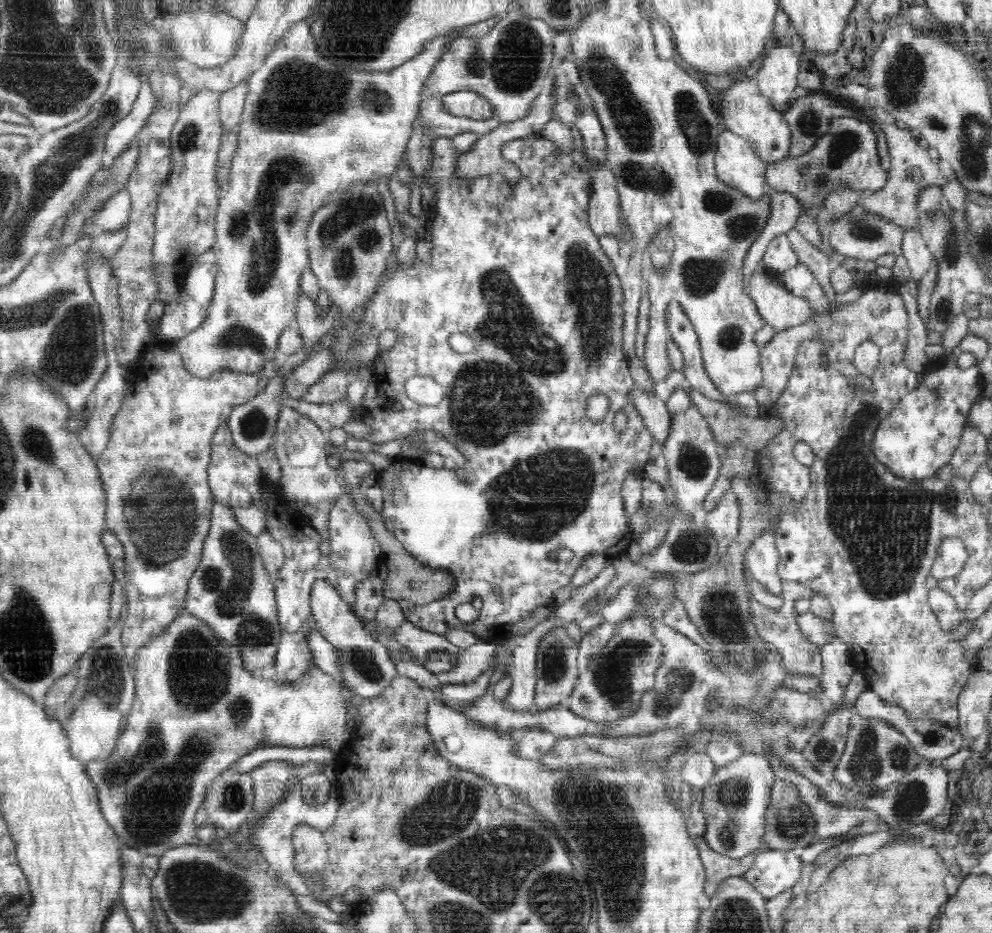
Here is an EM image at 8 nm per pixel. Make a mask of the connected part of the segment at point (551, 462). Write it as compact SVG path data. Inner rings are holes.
M534 134L525 136L524 138L508 140L508 142L503 143L503 146L501 148L503 159L507 160L512 167L520 171L520 182L518 182L518 184L512 185L510 182L507 182L507 180L505 180L506 175L496 173L488 174L486 176L479 176L478 178L473 179L462 179L458 177L458 173L454 173L454 153L451 153L448 147L450 145L450 140L451 137L436 137L434 139L433 145L431 146L431 160L429 162L430 168L428 168L424 176L422 176L422 181L429 181L429 184L431 184L431 188L435 190L436 199L436 210L434 213L430 215L430 231L433 235L433 241L431 242L433 247L431 250L431 259L428 263L423 263L416 256L416 258L414 258L414 260L410 262L410 266L403 266L403 264L401 264L401 262L399 262L398 259L398 262L396 262L396 270L392 272L392 276L390 276L390 278L384 279L384 284L382 284L382 286L379 286L377 288L377 291L375 292L374 296L371 298L369 302L369 306L366 308L366 310L364 310L363 317L361 318L360 322L356 324L357 327L354 326L354 332L352 332L352 341L354 339L368 339L371 338L371 336L379 337L380 334L384 332L384 330L394 330L394 332L396 332L397 341L395 342L395 345L389 351L380 354L374 360L373 374L374 384L376 384L379 390L388 398L390 403L400 402L400 404L402 404L402 409L394 411L394 409L390 408L389 406L376 406L376 408L366 407L363 408L363 411L361 412L361 415L358 417L358 420L360 420L360 422L362 423L368 423L368 426L370 426L370 436L366 438L366 440L369 442L380 444L390 440L398 439L400 437L406 437L414 431L438 431L446 440L454 444L457 447L457 450L459 452L462 452L462 455L466 458L467 464L464 466L455 466L449 464L446 467L440 469L429 467L424 464L420 465L415 461L407 465L407 467L405 467L401 466L396 460L394 460L386 471L380 472L378 475L377 483L379 488L383 490L384 502L384 508L382 508L382 512L380 514L389 532L396 536L400 543L404 545L404 548L416 560L418 560L418 562L421 562L422 564L430 566L432 568L448 569L456 583L455 590L450 592L448 596L444 596L444 598L438 598L438 600L434 600L434 602L430 602L430 604L411 604L408 600L400 599L399 607L403 610L405 620L411 622L414 626L417 626L422 630L428 630L430 632L433 632L434 634L444 635L446 634L446 632L448 632L448 628L460 627L464 630L467 630L468 632L471 632L472 634L475 634L480 640L501 641L506 637L510 637L512 635L511 626L515 622L518 622L518 620L524 618L524 616L528 616L531 612L534 612L534 610L536 610L538 606L554 605L554 598L558 590L571 584L571 581L574 577L574 572L576 572L578 566L580 566L580 564L584 562L584 558L590 555L594 555L596 553L606 553L607 549L609 549L611 545L615 545L620 540L620 538L624 538L625 535L631 534L629 526L629 517L626 513L624 499L621 493L621 487L623 486L623 483L630 474L636 473L636 471L645 470L645 466L647 465L648 460L650 460L649 453L652 450L652 443L654 442L654 439L652 438L650 431L645 427L645 424L642 422L642 419L640 418L638 411L634 410L634 408L632 408L632 406L628 404L629 399L625 398L627 391L626 388L624 388L624 382L630 382L630 380L626 380L626 378L630 376L630 371L628 372L629 358L623 354L622 327L624 316L624 293L621 287L621 280L619 279L619 276L616 274L613 264L610 262L610 259L608 259L606 253L604 253L604 251L602 250L602 247L599 244L599 237L597 236L597 234L594 234L594 232L592 232L591 226L589 225L587 206L589 203L590 195L593 191L590 173L584 174L583 172L581 172L577 164L574 162L574 159L571 157L570 153L562 154L561 152L559 152L557 146L553 142L550 142L549 140L542 138L539 134ZM455 332L461 332L462 334L470 336L470 338L474 340L474 349L467 353L455 352L448 344L448 338L450 338L450 336L452 336L452 334L454 334ZM414 375L427 376L433 378L438 384L440 384L440 386L442 386L442 388L444 388L444 398L442 398L442 400L434 406L424 406L414 403L413 400L407 395L407 393L404 392L405 382ZM594 393L606 394L606 396L608 396L610 400L609 411L607 412L605 419L603 419L600 422L592 422L586 416L585 413L587 400ZM618 410L623 410L623 413L627 414L628 428L626 428L626 430L616 431L616 427L614 427L614 416L616 416L616 412L618 412ZM564 548L568 548L568 550L572 550L572 552L574 552L573 558L568 562L560 561L556 557L558 551L564 550ZM476 596L480 596L483 602L483 606L481 608L481 611L479 612L478 619L470 623L460 621L460 619L458 619L456 615L454 615L454 610L456 610L456 608L458 608L460 604L464 604L465 602L471 602L473 598Z

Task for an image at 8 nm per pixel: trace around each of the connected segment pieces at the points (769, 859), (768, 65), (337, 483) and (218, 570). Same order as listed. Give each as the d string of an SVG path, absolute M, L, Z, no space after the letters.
M763 847L743 876L767 900L792 888L800 880L802 859L798 851Z
M788 46L773 48L763 59L757 74L753 76L775 110L788 111L795 100L794 88L798 86L798 58Z
M285 406L278 414L276 422L276 438L274 452L281 466L282 478L279 483L287 502L300 510L305 510L305 518L319 534L328 534L330 530L329 515L338 496L349 488L360 487L362 479L373 470L373 466L365 462L342 461L342 468L332 469L327 462L326 446L328 435L313 420L296 412L294 408Z
M216 500L211 508L210 530L204 539L201 561L189 581L185 610L207 622L224 642L238 647L242 651L244 667L252 672L254 677L278 683L274 664L281 630L277 619L275 586L270 581L272 575L265 569L259 556L256 537L240 528L240 523L234 519L233 510Z

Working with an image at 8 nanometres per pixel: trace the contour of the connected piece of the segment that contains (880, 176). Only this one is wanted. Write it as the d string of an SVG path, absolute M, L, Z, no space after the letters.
M834 118L828 132L802 156L770 163L766 167L766 180L774 191L788 192L802 203L804 212L798 216L794 228L814 247L822 248L825 238L817 225L817 216L825 198L840 187L877 191L886 186L888 173L880 162L876 148L876 134L866 122L858 118Z

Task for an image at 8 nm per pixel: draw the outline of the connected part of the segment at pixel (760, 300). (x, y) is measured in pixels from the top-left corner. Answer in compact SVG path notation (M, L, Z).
M760 262L752 274L747 292L759 315L774 328L775 334L806 322L812 314L805 298L794 296L780 283L781 274L781 271L774 271Z

